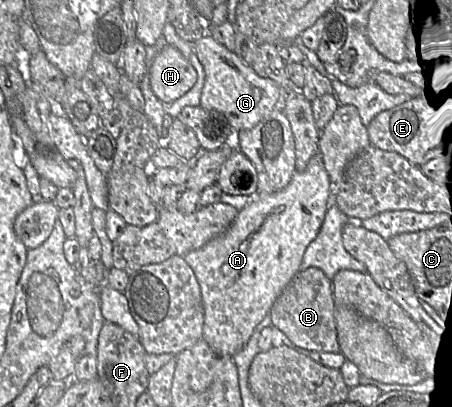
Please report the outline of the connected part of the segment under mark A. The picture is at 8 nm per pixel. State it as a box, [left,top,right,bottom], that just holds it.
[184,152,333,357]

